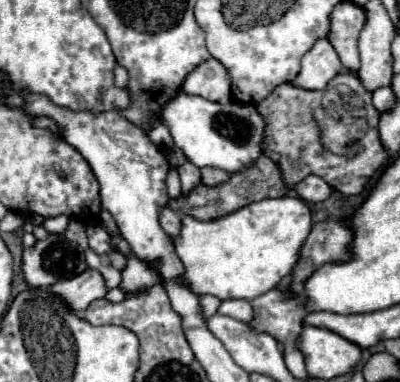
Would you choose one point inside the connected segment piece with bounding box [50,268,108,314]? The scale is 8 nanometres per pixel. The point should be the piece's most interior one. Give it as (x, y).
(78, 292)

